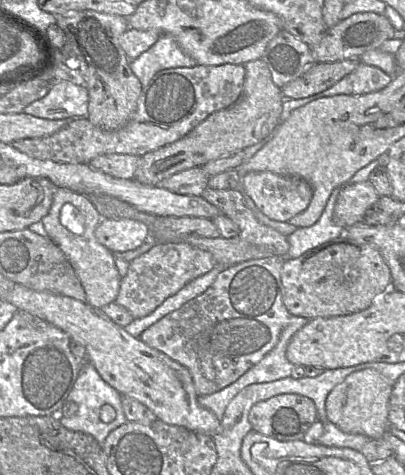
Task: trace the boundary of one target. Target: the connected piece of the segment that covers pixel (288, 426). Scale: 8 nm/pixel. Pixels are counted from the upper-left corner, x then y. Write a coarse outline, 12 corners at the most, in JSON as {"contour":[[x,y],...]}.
{"contour":[[299,394],[257,402],[253,430],[279,441],[303,440],[318,420]]}

